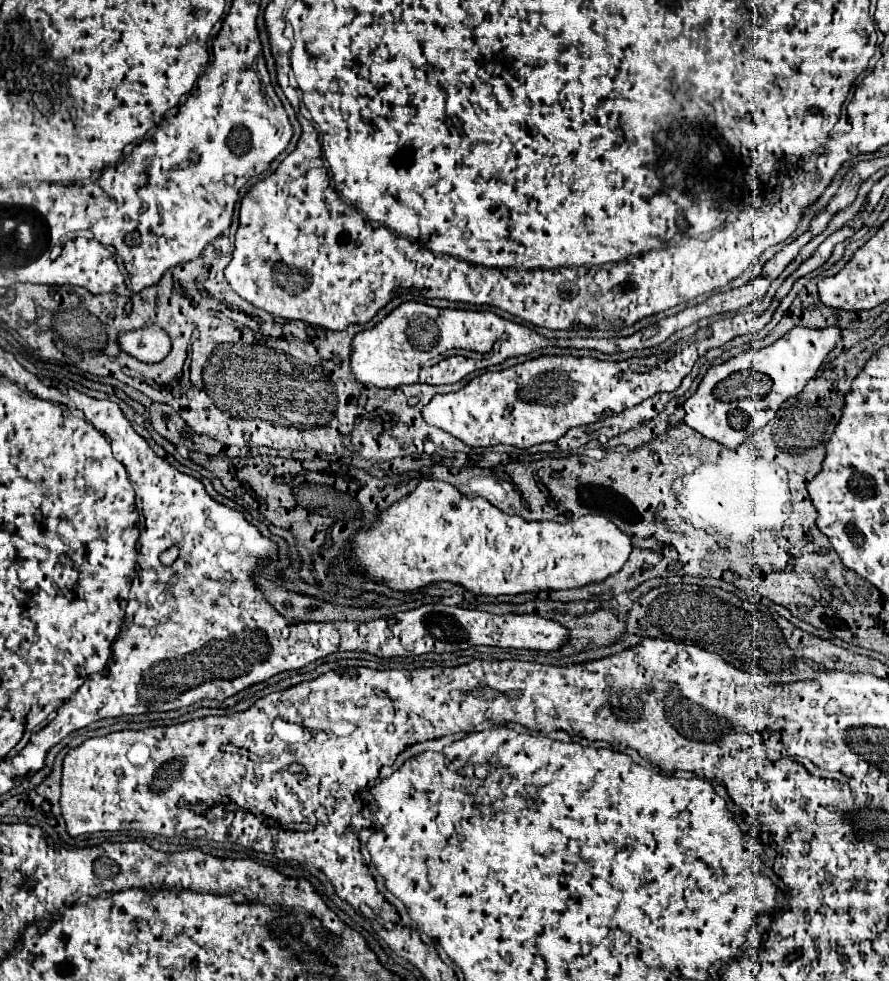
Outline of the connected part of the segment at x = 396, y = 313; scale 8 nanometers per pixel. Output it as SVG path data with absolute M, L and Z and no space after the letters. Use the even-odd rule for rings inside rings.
M404 302L394 308L378 326L356 334L352 372L364 384L378 388L398 388L404 384L454 384L464 376L506 358L530 354L556 344L528 326L514 324L494 312L432 308L420 302Z

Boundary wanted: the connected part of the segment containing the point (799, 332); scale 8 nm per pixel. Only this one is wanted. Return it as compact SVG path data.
M796 326L790 334L784 334L778 342L774 342L774 346L746 350L720 366L710 366L698 384L696 394L684 402L684 422L726 448L738 448L746 436L774 418L782 402L802 392L804 384L816 376L820 364L838 340L840 330L836 326L830 330L806 330Z

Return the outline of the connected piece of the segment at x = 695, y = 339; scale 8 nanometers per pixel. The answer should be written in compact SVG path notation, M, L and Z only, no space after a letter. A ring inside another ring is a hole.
M772 300L770 308L760 316L738 312L736 316L700 328L690 340L680 342L680 350L676 350L666 362L658 362L656 356L628 358L624 362L604 362L590 356L540 356L508 370L484 372L454 394L434 396L422 416L426 422L436 424L470 446L510 444L530 448L542 442L556 442L570 428L600 420L606 410L620 412L654 394L674 392L690 374L694 362L710 348L718 348L736 336L762 330L776 310L774 304L776 300Z

